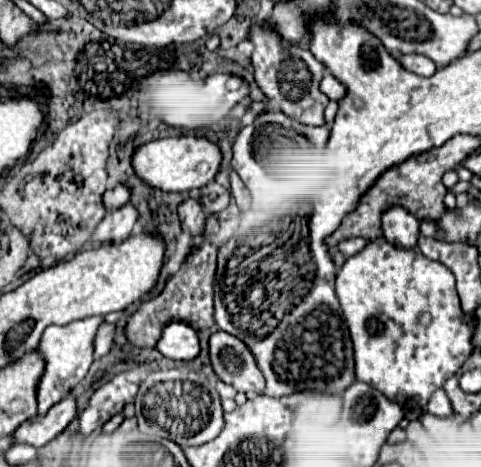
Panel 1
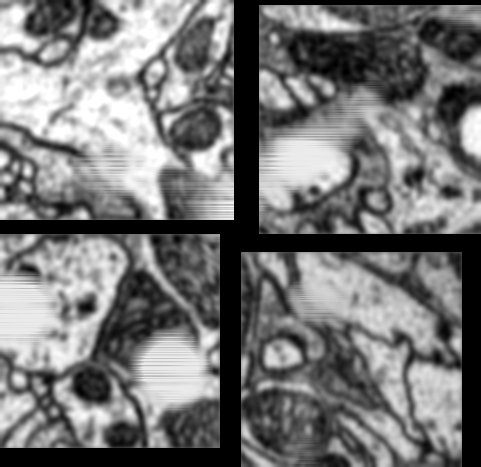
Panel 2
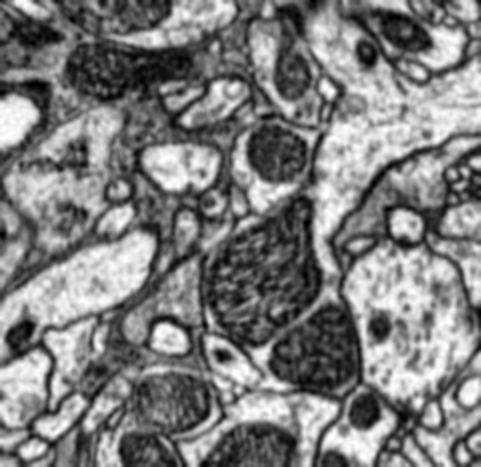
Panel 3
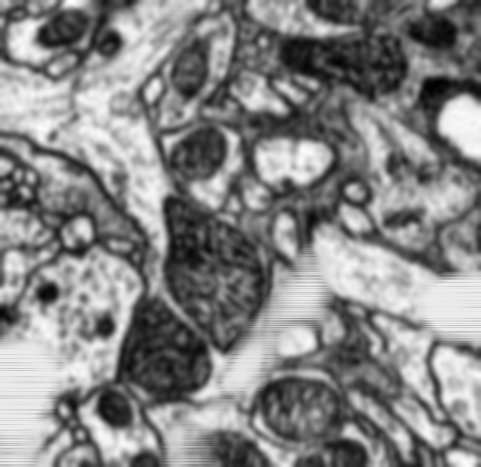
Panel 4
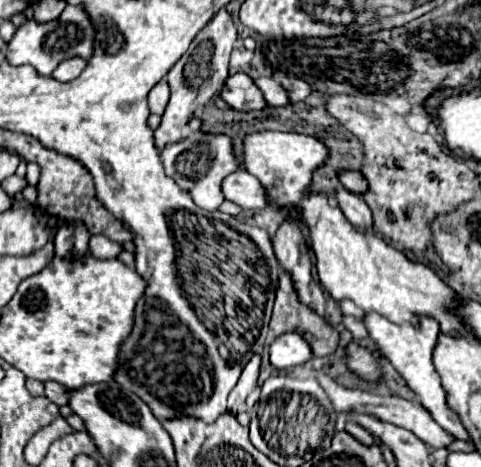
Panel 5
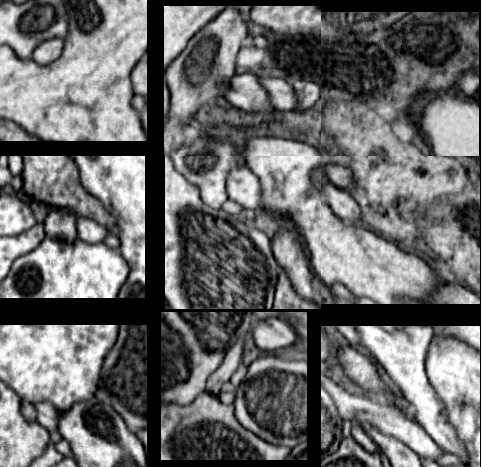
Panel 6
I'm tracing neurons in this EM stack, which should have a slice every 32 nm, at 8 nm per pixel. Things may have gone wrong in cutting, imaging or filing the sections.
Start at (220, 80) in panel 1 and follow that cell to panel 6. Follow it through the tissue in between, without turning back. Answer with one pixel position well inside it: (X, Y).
(241, 92)

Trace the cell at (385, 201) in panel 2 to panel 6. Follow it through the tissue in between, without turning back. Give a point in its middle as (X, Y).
(340, 176)

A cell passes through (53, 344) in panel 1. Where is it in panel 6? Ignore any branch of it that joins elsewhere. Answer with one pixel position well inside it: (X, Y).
(402, 352)

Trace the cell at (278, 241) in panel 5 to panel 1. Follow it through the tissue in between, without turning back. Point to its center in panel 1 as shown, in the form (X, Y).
(190, 213)

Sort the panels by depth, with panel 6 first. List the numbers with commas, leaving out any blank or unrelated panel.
6, 5, 2, 4, 3, 1

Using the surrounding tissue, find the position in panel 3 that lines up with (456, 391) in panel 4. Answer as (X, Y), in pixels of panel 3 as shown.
(32, 386)

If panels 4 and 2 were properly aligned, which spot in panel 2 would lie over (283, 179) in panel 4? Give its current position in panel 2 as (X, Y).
(311, 185)

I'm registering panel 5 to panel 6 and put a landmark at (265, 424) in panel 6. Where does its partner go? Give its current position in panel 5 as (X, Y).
(273, 446)

